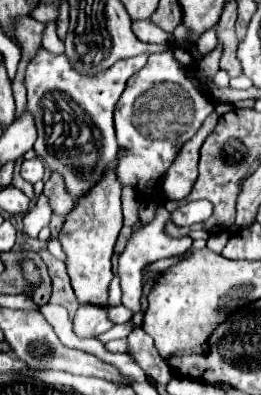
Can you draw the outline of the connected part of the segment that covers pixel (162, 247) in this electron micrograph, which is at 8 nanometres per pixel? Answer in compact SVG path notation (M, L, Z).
M158 209L156 213L156 219L148 225L144 225L140 231L132 233L132 239L128 241L124 253L120 255L120 265L118 265L118 275L120 275L120 285L122 285L122 303L136 315L140 313L140 295L142 295L142 277L140 277L140 271L144 265L152 263L152 261L158 261L158 259L164 259L164 257L172 257L172 255L178 255L178 253L184 253L191 249L193 240L184 236L182 238L172 238L170 235L166 235L164 227L168 223L168 211L166 209Z

